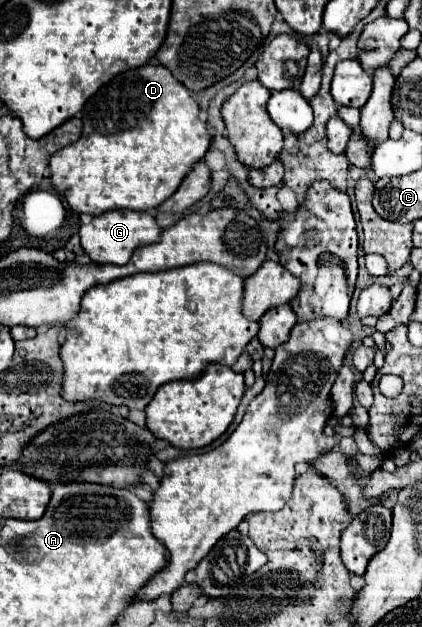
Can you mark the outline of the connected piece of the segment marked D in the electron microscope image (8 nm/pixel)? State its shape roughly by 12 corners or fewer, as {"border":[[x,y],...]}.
{"border":[[162,65],[86,101],[50,157],[74,213],[154,211],[210,147]]}

